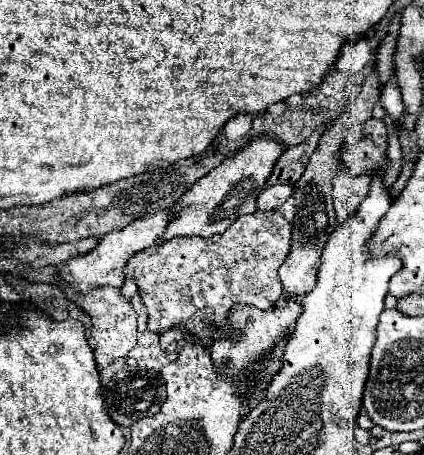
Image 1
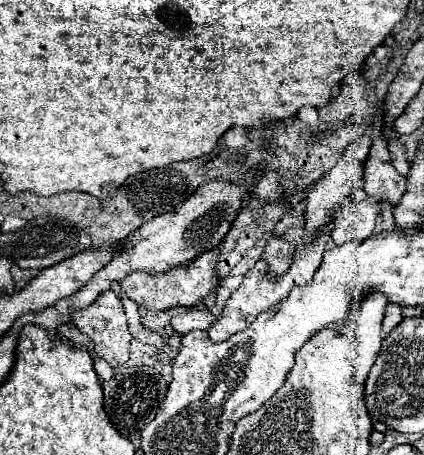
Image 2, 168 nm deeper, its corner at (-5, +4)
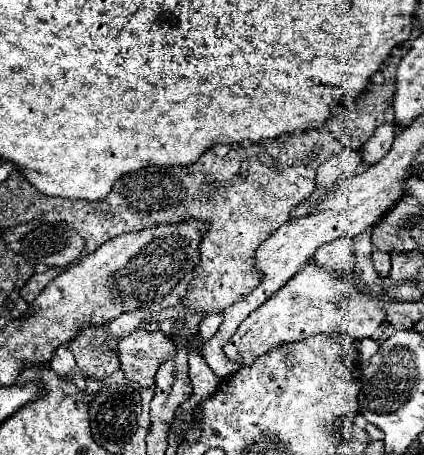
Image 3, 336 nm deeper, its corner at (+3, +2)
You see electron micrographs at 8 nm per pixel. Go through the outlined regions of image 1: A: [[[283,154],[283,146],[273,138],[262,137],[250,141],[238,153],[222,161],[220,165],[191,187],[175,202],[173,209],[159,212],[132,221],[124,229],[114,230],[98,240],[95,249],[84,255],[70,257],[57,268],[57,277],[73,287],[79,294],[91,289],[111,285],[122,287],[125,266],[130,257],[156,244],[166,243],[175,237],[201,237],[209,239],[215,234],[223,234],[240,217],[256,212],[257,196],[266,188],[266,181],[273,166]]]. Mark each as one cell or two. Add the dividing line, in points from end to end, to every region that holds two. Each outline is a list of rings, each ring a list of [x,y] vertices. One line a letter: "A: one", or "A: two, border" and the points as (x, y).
A: two, border (172, 209), (169, 222), (165, 230), (154, 242), (155, 244)

